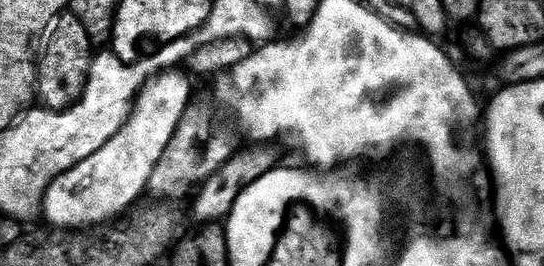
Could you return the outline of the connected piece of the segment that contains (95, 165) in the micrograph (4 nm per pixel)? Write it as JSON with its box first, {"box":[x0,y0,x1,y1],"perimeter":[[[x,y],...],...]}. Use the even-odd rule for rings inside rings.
{"box":[44,125,173,231],"perimeter":[[[126,125],[99,151],[54,178],[45,192],[44,219],[53,225],[71,225],[70,228],[80,231],[112,222],[142,200],[141,192],[148,190],[151,171],[155,171],[155,163],[163,159],[163,151],[167,151],[167,143],[171,143],[173,137],[145,135],[133,137],[135,141],[119,141],[119,135],[123,137],[125,133],[129,133]]]}

